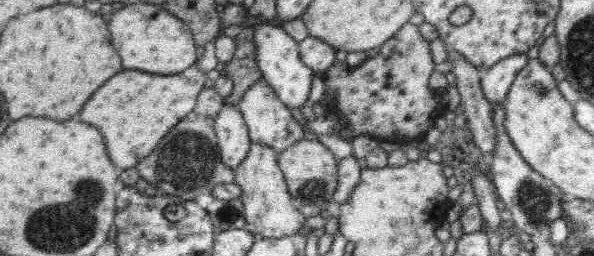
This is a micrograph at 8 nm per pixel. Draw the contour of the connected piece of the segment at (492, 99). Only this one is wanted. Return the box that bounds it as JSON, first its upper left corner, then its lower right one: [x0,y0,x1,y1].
[480,53,529,106]

